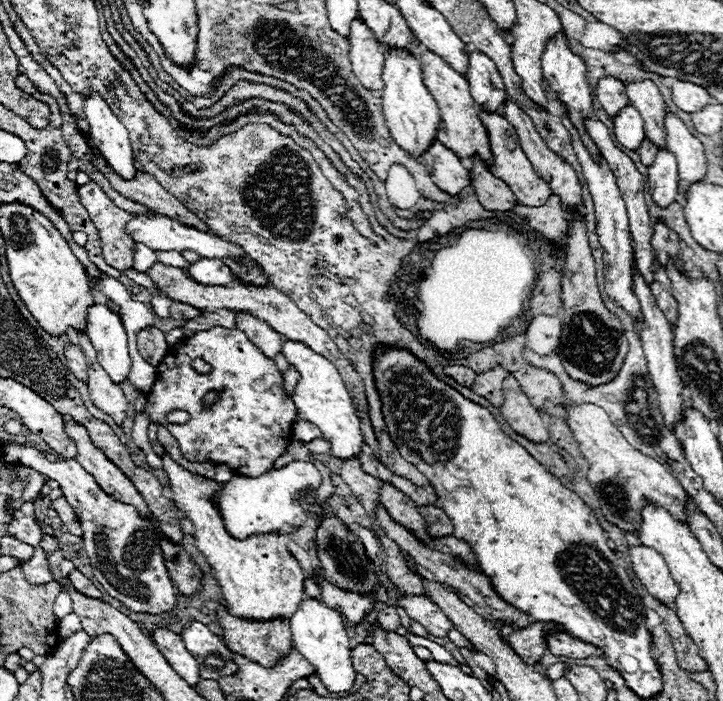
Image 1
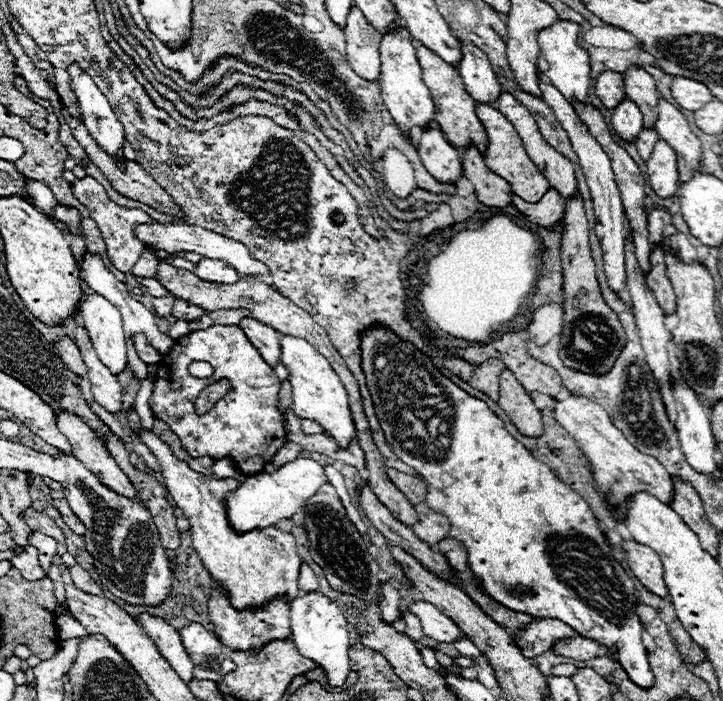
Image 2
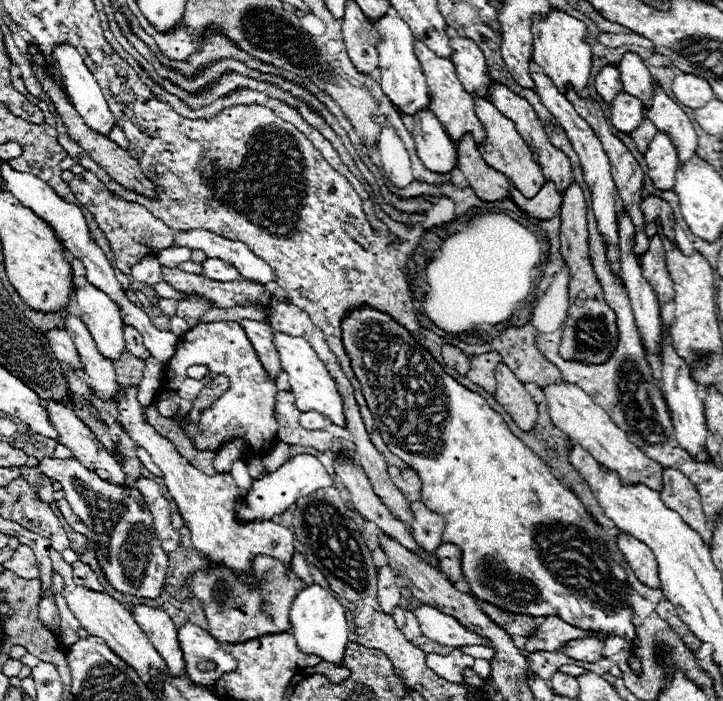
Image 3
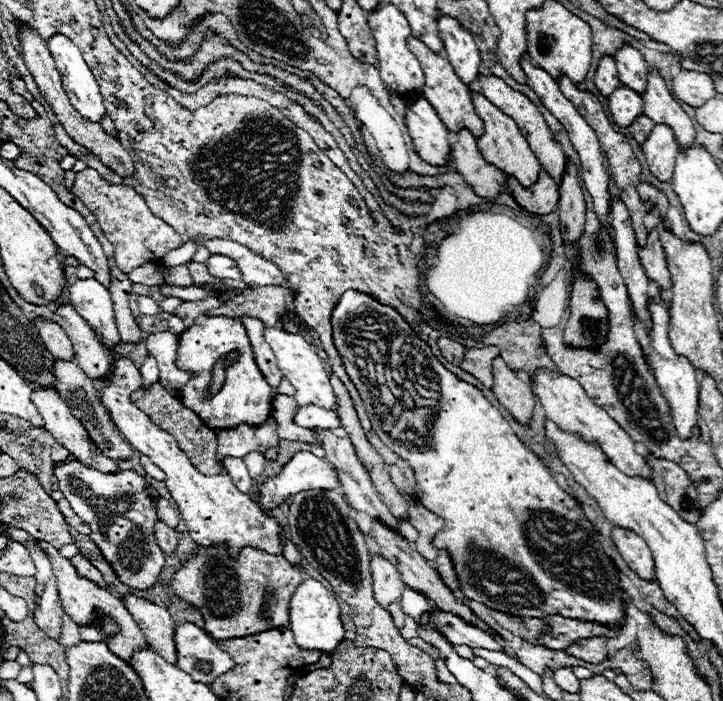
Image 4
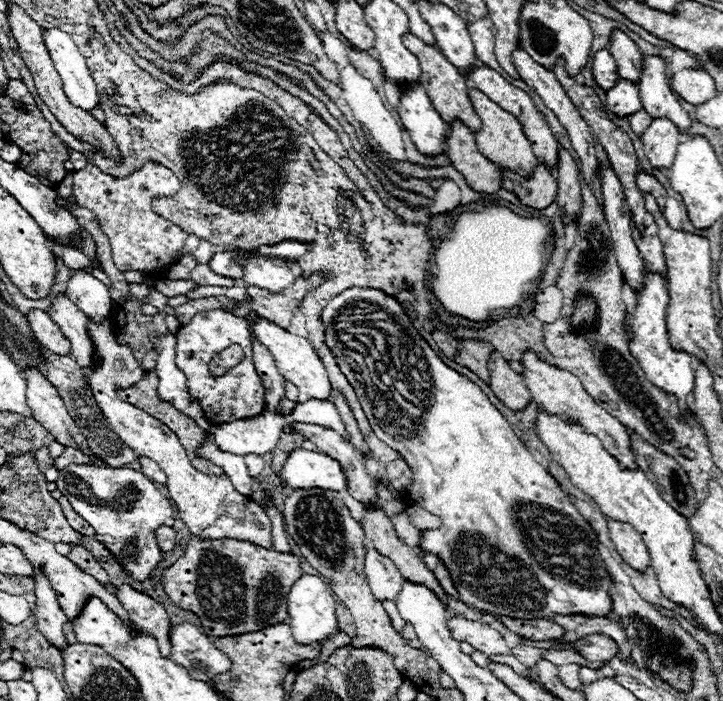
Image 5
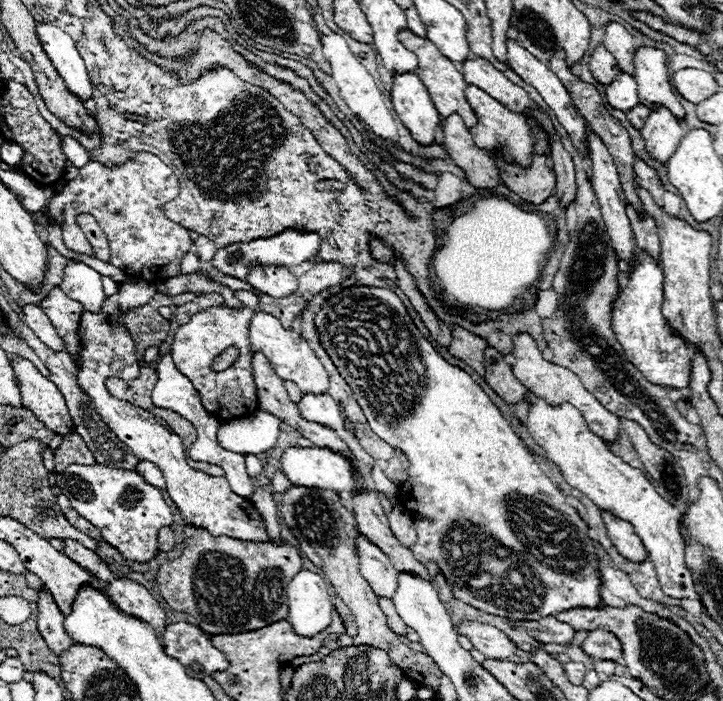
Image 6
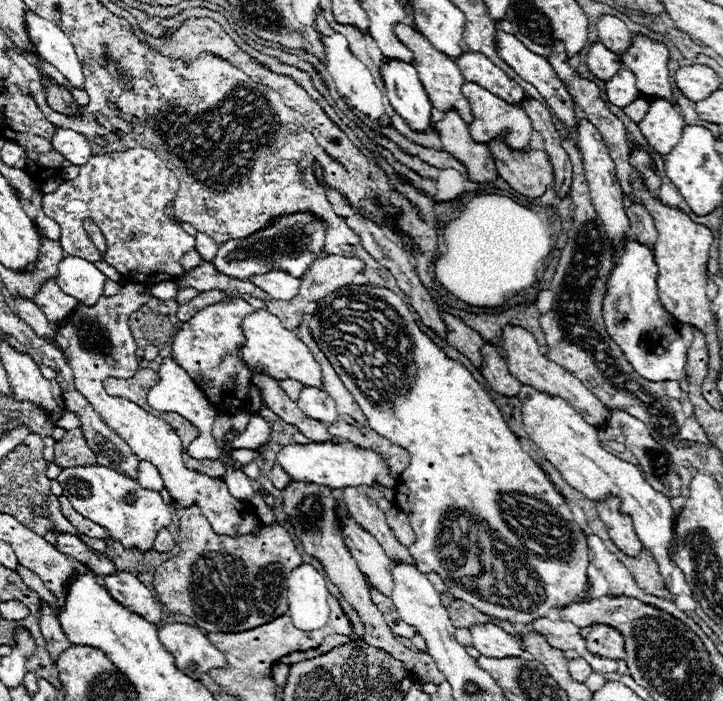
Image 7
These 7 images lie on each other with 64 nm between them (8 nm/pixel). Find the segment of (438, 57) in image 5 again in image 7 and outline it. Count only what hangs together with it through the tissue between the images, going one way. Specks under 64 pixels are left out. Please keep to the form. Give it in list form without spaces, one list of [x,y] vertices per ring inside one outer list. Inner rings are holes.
[[[394,24],[394,34],[398,36],[398,40],[402,40],[402,42],[412,50],[412,54],[414,54],[412,64],[414,64],[414,68],[418,68],[420,80],[422,80],[422,84],[424,84],[424,88],[426,88],[426,94],[430,96],[430,104],[432,104],[434,108],[442,110],[442,112],[446,112],[446,108],[458,108],[458,114],[470,124],[470,120],[472,120],[470,104],[468,104],[466,96],[464,96],[462,90],[460,90],[464,76],[462,76],[460,68],[456,66],[456,62],[454,62],[450,56],[446,56],[446,54],[442,54],[440,50],[436,50],[418,30],[414,30],[414,28],[408,26],[408,24]]]

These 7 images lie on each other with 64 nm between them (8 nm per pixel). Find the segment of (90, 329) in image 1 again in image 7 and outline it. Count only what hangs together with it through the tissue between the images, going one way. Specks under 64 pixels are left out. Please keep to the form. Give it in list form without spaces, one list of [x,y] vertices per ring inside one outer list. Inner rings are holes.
[[[66,256],[58,264],[56,284],[78,302],[96,304],[98,296],[102,296],[106,276],[88,260],[78,256]]]

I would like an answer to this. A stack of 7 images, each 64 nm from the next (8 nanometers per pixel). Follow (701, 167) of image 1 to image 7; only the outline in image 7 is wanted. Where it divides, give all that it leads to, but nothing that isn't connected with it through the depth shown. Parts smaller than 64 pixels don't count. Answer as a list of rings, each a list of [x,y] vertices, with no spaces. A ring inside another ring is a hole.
[[[636,34],[628,52],[622,56],[624,68],[630,68],[638,76],[638,92],[642,96],[648,96],[650,100],[658,98],[658,96],[674,100],[672,98],[672,84],[670,84],[670,76],[668,76],[668,60],[670,60],[668,46],[664,42],[654,42],[650,38],[646,38],[644,34]]]

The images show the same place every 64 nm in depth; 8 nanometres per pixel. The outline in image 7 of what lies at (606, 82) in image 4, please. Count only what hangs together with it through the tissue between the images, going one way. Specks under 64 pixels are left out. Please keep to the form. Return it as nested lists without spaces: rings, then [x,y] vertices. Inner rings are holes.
[[[594,42],[588,48],[588,56],[586,56],[586,66],[588,70],[600,78],[600,80],[608,80],[610,76],[614,76],[614,72],[618,72],[618,68],[622,68],[620,56],[614,54],[612,50],[608,50],[604,44]]]

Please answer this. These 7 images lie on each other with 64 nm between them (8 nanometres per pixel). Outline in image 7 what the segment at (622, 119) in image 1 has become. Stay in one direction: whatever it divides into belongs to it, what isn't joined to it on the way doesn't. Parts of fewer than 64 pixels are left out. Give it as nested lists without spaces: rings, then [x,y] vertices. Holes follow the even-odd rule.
[[[618,70],[606,82],[606,96],[608,96],[608,102],[612,102],[614,106],[620,106],[620,108],[634,102],[640,96],[638,88],[636,88],[636,74],[630,70]]]

